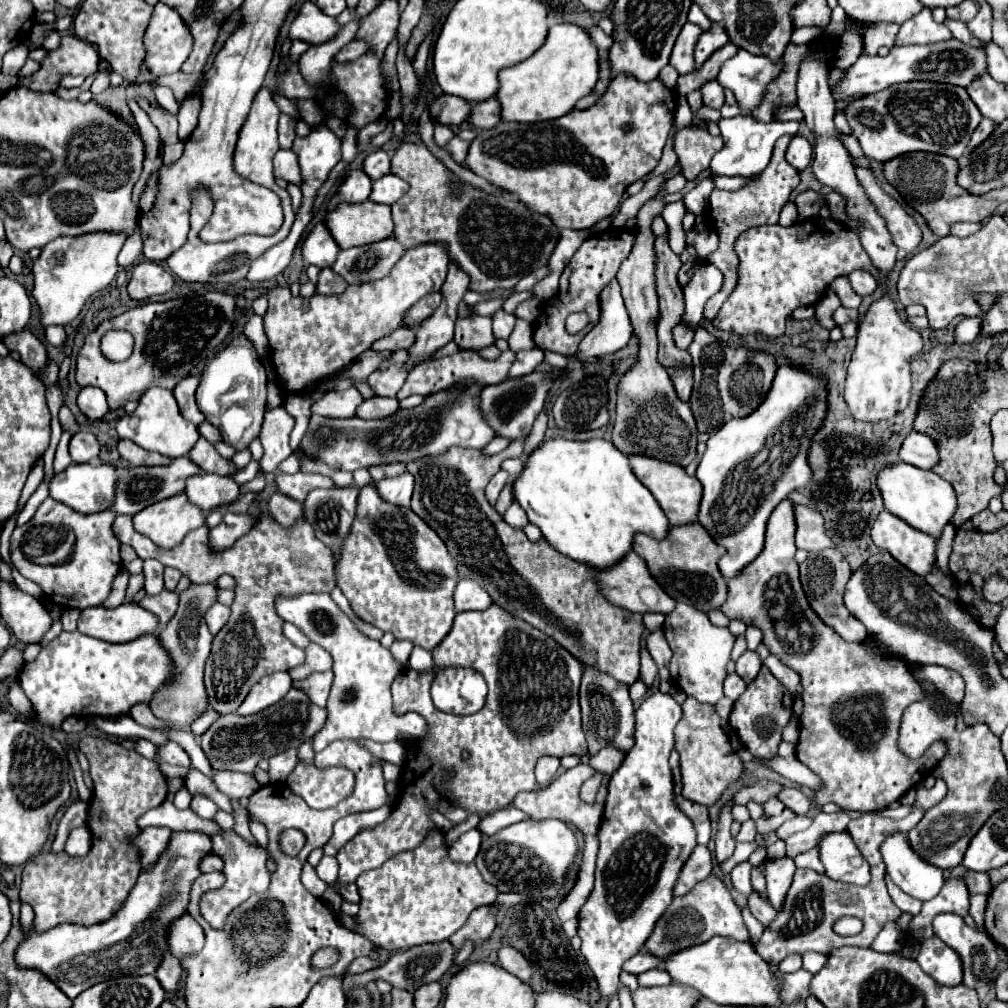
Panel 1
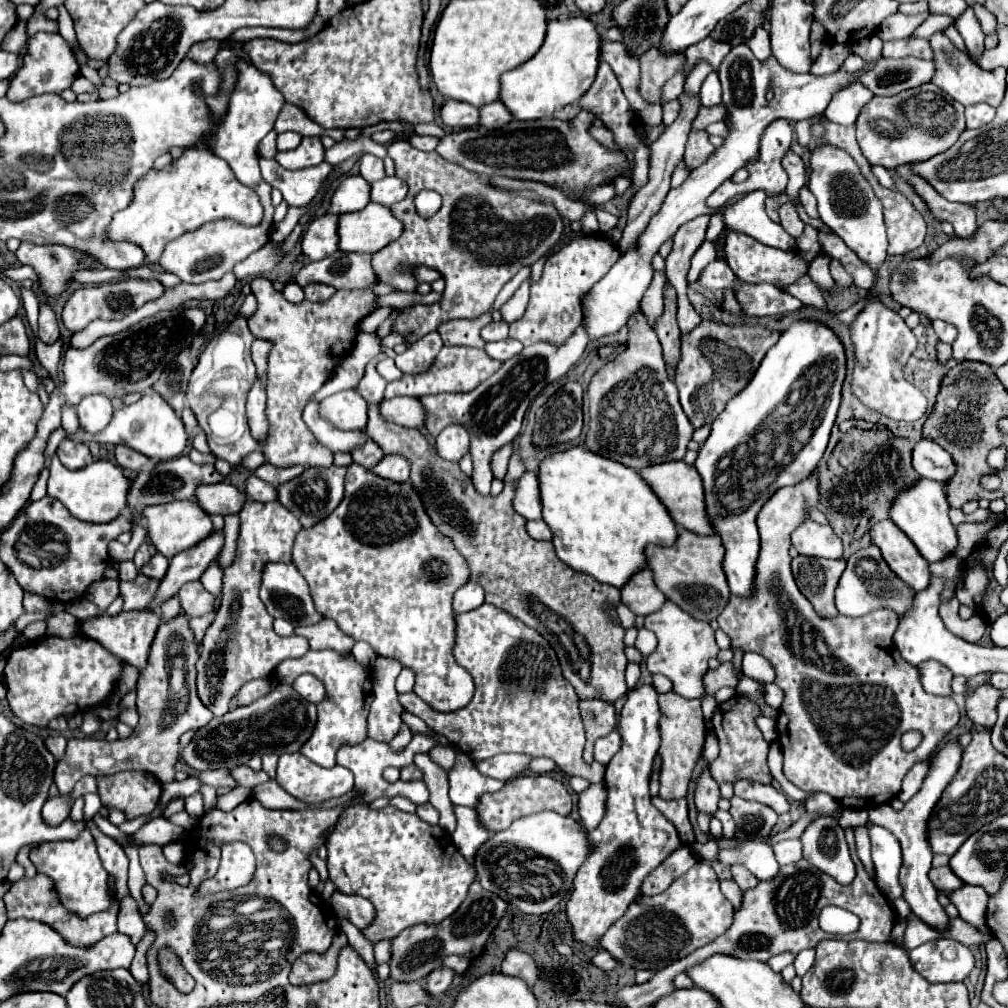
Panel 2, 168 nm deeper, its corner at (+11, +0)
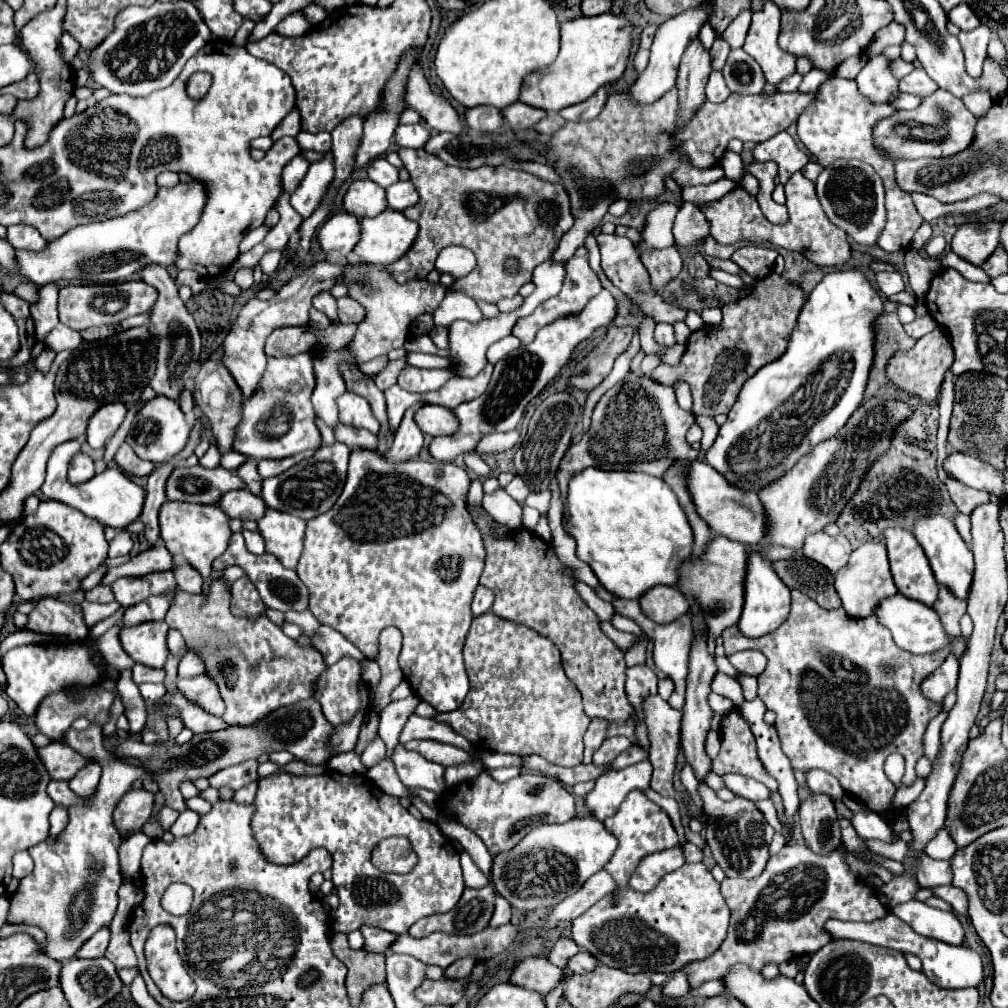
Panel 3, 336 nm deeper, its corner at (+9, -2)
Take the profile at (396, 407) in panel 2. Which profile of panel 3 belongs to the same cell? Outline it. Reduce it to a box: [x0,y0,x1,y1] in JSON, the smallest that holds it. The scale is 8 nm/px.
[415,405,459,437]

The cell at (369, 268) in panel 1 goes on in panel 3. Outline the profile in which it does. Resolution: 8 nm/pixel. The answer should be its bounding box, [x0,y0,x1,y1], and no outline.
[223,261,347,397]

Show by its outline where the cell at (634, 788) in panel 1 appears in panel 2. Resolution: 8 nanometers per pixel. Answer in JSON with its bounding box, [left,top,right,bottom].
[565,685,681,951]

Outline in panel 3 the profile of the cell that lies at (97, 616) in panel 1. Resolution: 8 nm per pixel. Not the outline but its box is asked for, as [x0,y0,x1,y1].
[119,623,167,667]

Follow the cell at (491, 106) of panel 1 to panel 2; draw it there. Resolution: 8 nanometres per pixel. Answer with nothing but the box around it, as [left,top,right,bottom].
[479,101,513,129]

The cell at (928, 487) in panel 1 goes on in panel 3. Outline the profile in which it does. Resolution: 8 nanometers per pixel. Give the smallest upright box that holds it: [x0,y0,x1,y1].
[913,515,973,599]

